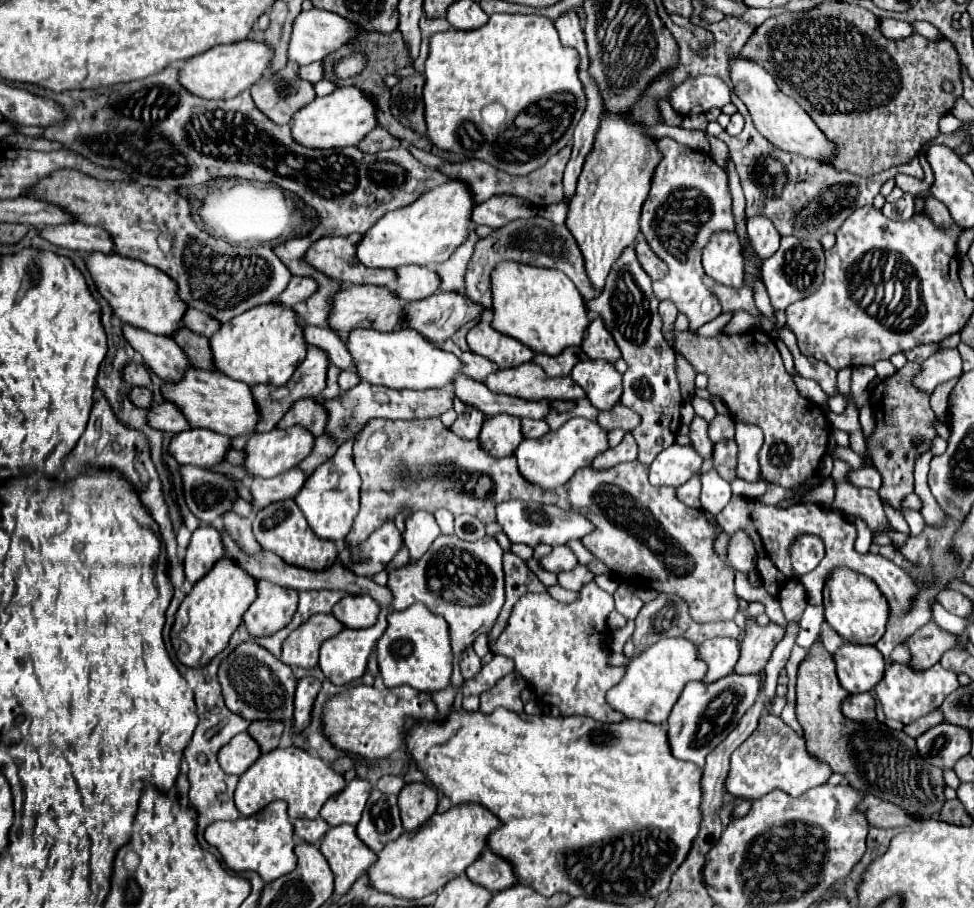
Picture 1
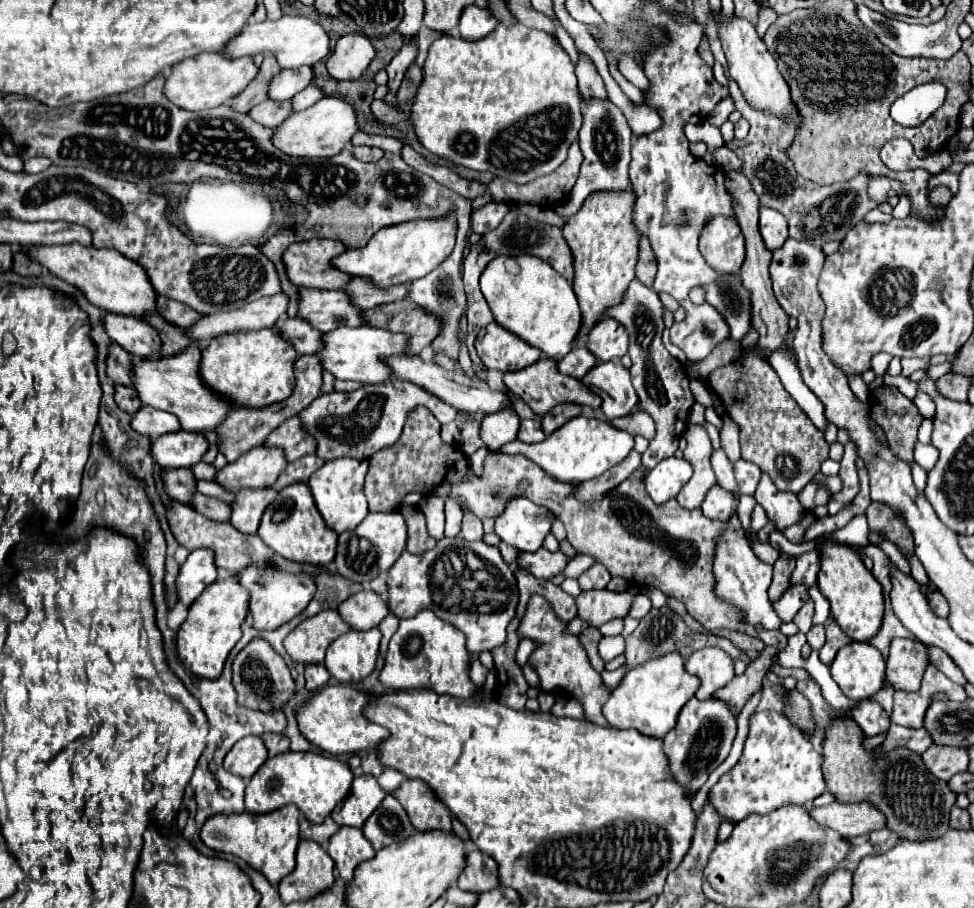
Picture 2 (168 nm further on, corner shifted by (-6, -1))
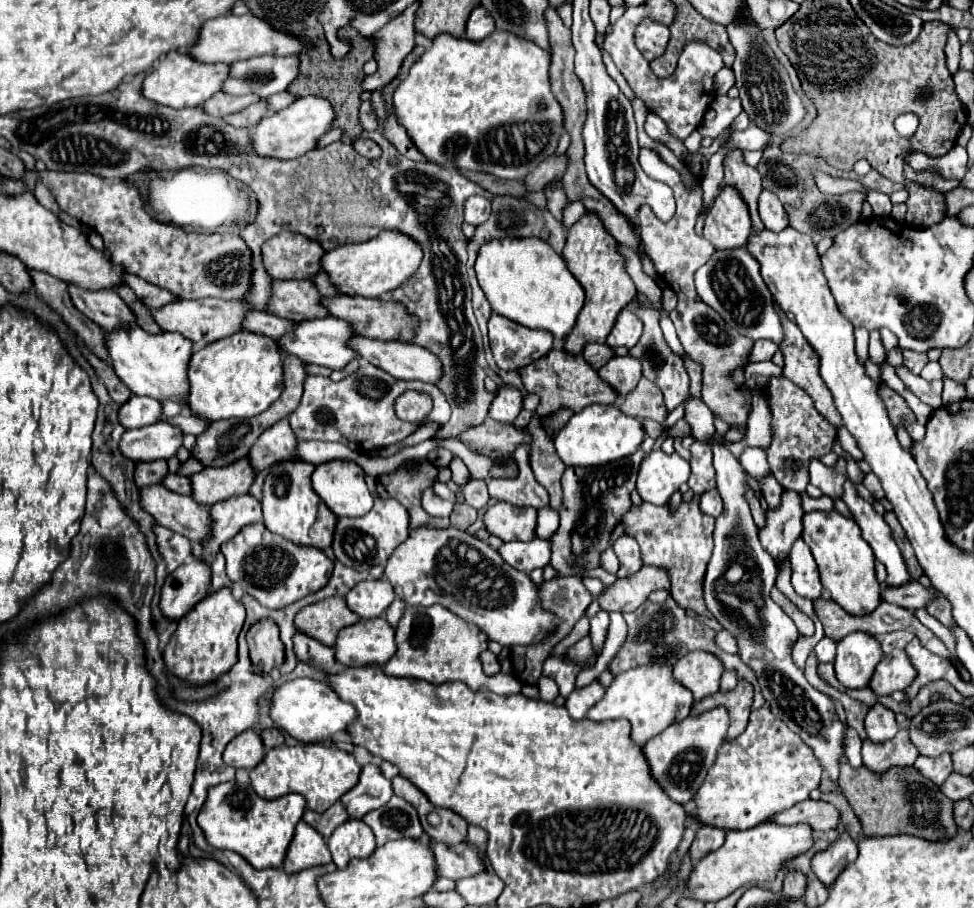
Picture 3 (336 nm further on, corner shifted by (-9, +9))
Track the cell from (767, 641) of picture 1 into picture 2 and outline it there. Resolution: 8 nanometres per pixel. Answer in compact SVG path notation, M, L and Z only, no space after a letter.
M766 646L762 650L762 656L758 660L750 662L750 666L746 668L746 672L742 676L736 676L722 690L718 690L714 694L714 698L720 698L722 702L728 702L728 706L732 706L732 710L736 710L740 714L740 710L748 702L748 698L762 688L762 678L768 672L774 654L776 654L776 648Z

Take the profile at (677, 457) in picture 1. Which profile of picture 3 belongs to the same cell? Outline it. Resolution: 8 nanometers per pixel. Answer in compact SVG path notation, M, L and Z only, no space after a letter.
M663 450L651 452L643 458L637 476L637 490L645 502L663 506L669 502L673 492L679 490L689 478L689 462L679 454L665 454Z

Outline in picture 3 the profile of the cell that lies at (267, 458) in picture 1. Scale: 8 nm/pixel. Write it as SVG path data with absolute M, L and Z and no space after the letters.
M243 456L231 464L215 466L215 468L203 468L201 472L191 476L193 488L195 488L195 500L199 504L215 504L221 500L227 500L231 496L247 494L251 484L257 478L257 470L251 466L249 456Z

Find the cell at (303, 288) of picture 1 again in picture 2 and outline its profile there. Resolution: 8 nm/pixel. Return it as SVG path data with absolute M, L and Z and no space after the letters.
M274 294L250 302L240 310L202 316L192 328L186 330L186 334L196 342L204 342L222 334L272 328L280 318L280 314L286 312L286 306L288 306L288 298L284 294Z

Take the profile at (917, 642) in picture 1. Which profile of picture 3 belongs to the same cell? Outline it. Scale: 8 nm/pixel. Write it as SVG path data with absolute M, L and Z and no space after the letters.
M895 648L889 656L885 656L877 664L869 688L875 694L889 696L895 690L907 688L915 680L915 676L917 676L917 672L915 672L907 652L903 648Z

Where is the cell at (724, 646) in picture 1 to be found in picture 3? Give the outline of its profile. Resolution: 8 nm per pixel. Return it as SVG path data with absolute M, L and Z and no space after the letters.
M697 650L689 652L675 664L673 676L693 692L695 700L701 700L703 696L709 696L719 690L723 670L725 668L723 664L719 664L717 656L713 656L711 652Z

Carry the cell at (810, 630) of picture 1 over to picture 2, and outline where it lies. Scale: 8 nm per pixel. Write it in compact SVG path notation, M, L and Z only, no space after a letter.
M812 626L810 632L806 634L806 638L808 638L808 644L814 650L820 650L824 646L824 642L826 642L826 638L824 638L824 626Z

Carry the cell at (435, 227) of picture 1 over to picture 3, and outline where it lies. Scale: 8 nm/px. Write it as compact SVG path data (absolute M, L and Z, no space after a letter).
M381 230L375 238L363 244L345 244L335 250L329 250L321 264L323 270L331 276L331 282L345 294L381 298L389 290L395 290L401 282L411 278L419 264L423 262L423 248L411 236L399 230Z

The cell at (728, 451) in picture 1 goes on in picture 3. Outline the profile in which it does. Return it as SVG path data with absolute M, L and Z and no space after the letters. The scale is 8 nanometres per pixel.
M767 474L765 478L761 478L761 480L759 480L759 488L761 488L761 492L763 492L763 498L765 498L767 506L769 506L769 508L775 508L775 504L779 504L779 496L781 496L781 492L783 492L783 488L781 488L779 482L775 480L775 476Z

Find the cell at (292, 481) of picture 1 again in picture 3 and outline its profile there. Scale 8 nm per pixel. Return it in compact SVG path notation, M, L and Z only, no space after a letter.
M251 494L233 496L219 504L213 504L211 516L213 516L213 540L203 544L203 560L207 562L211 554L219 552L221 544L233 538L243 526L261 522L261 502Z

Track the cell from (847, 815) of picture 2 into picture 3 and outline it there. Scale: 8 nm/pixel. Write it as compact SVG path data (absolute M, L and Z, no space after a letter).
M803 800L799 804L795 804L793 808L787 808L779 814L773 816L775 822L779 824L799 824L799 822L807 822L813 830L819 832L827 832L839 826L841 822L841 812L823 800Z

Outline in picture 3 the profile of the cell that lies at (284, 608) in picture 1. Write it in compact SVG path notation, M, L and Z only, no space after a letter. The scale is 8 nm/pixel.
M261 522L243 528L237 536L227 540L227 544L221 546L221 552L227 560L227 576L237 582L245 594L253 596L259 604L271 610L285 608L317 592L323 588L323 584L327 584L333 572L333 562L325 556L323 550L297 548L297 544L267 532Z

